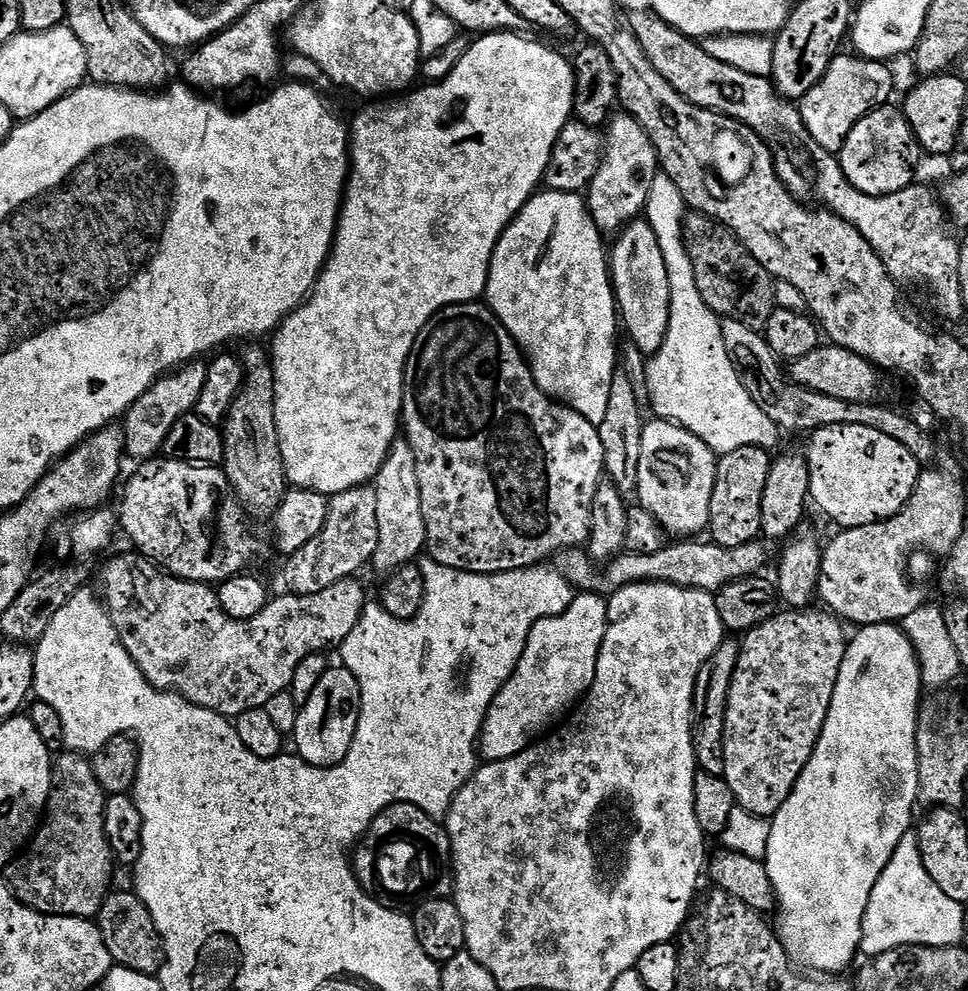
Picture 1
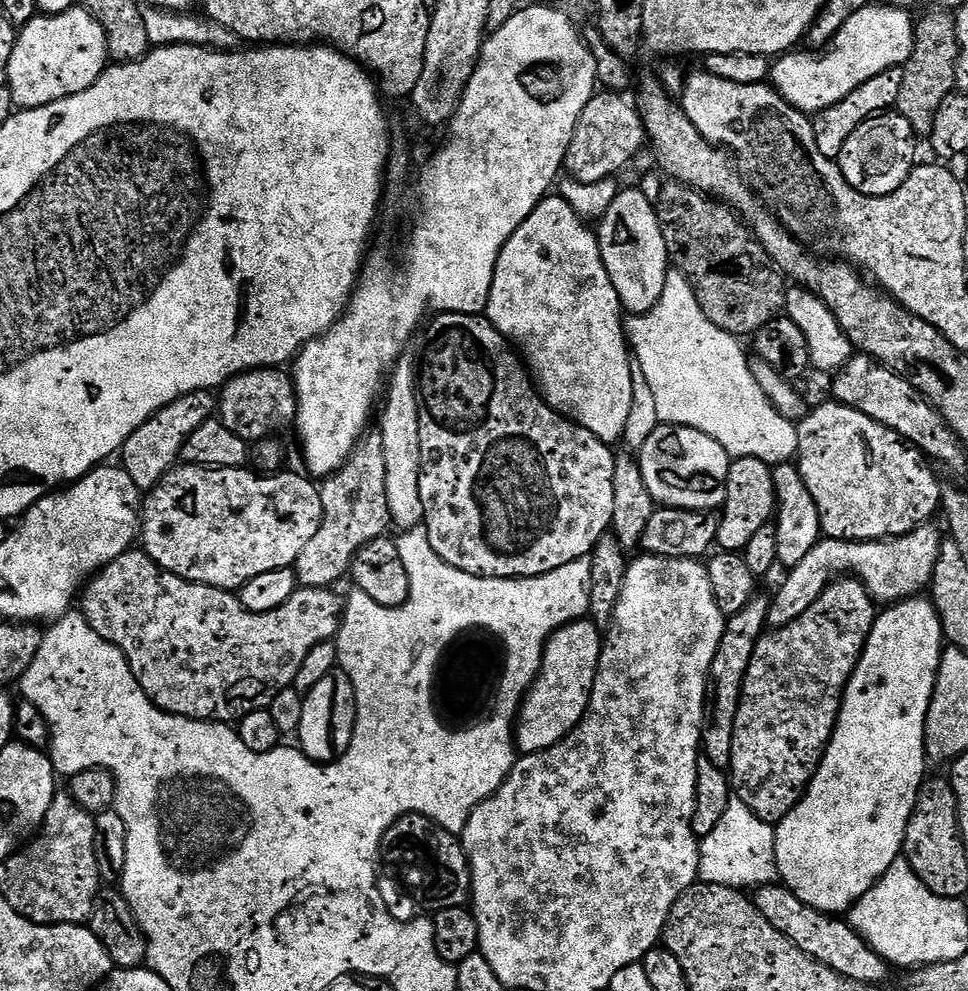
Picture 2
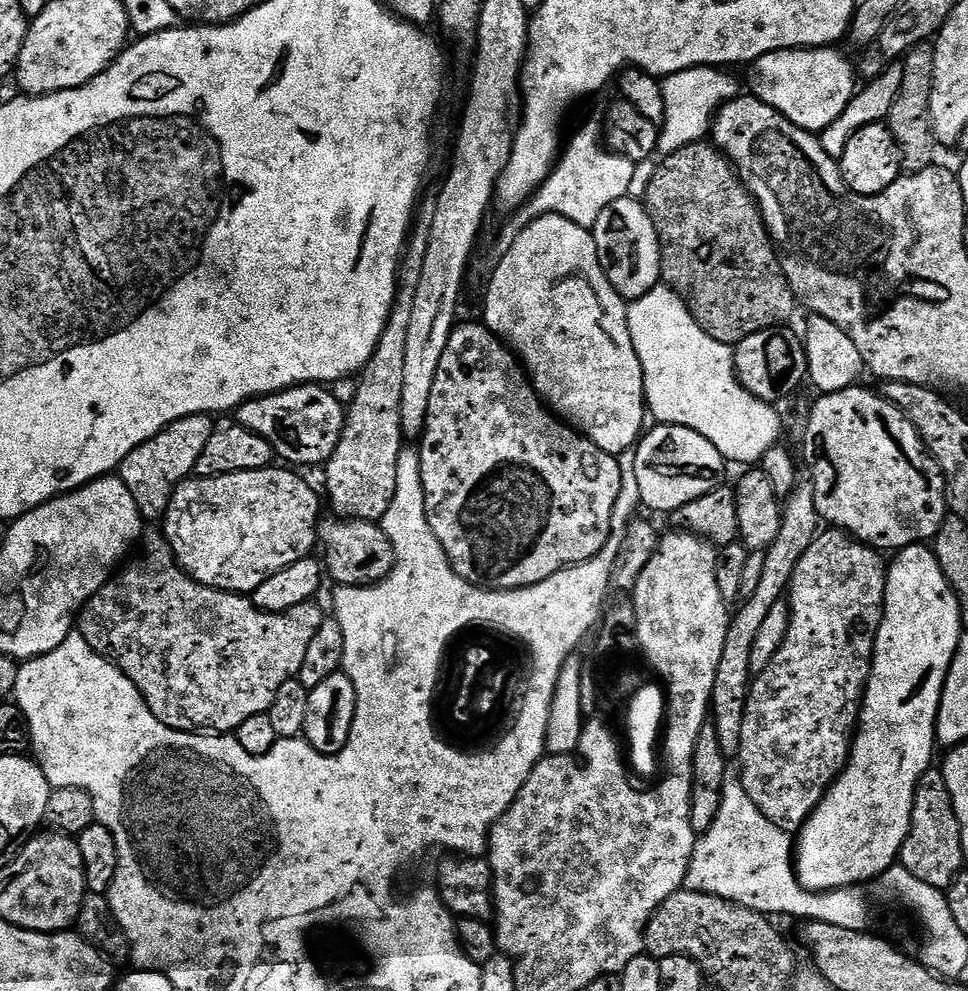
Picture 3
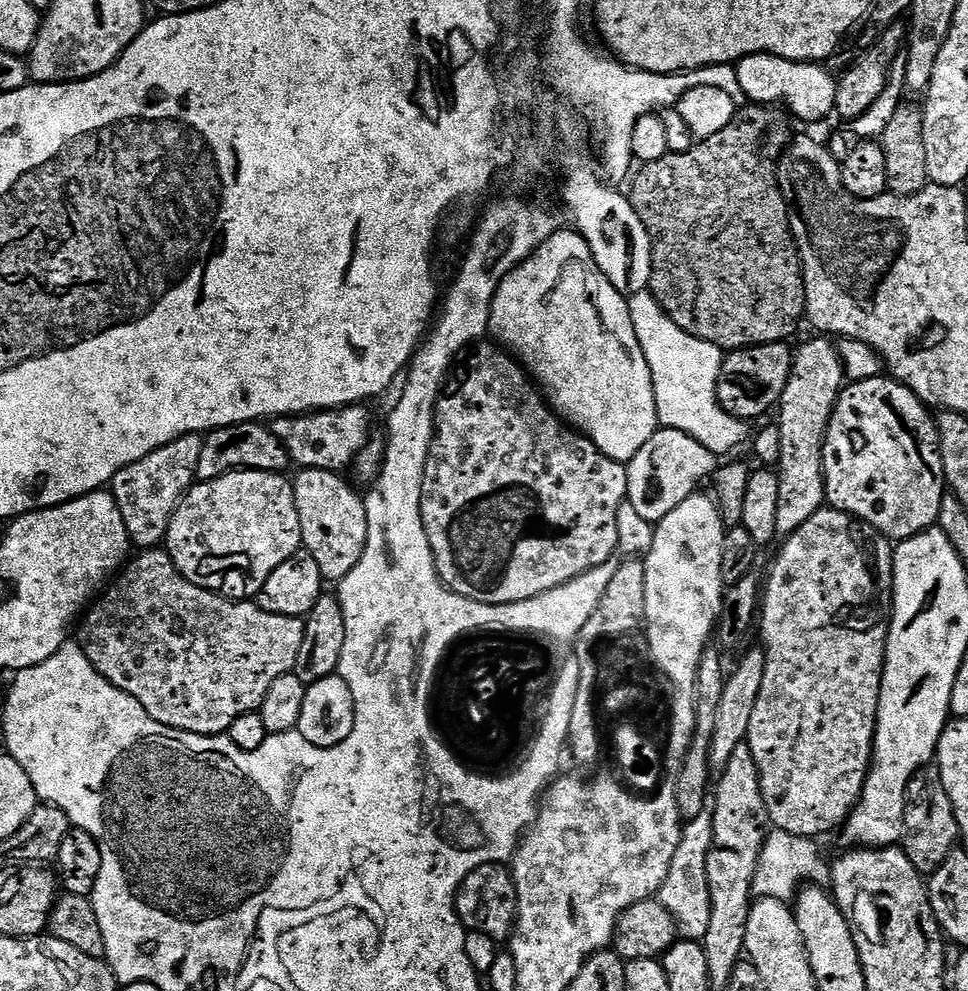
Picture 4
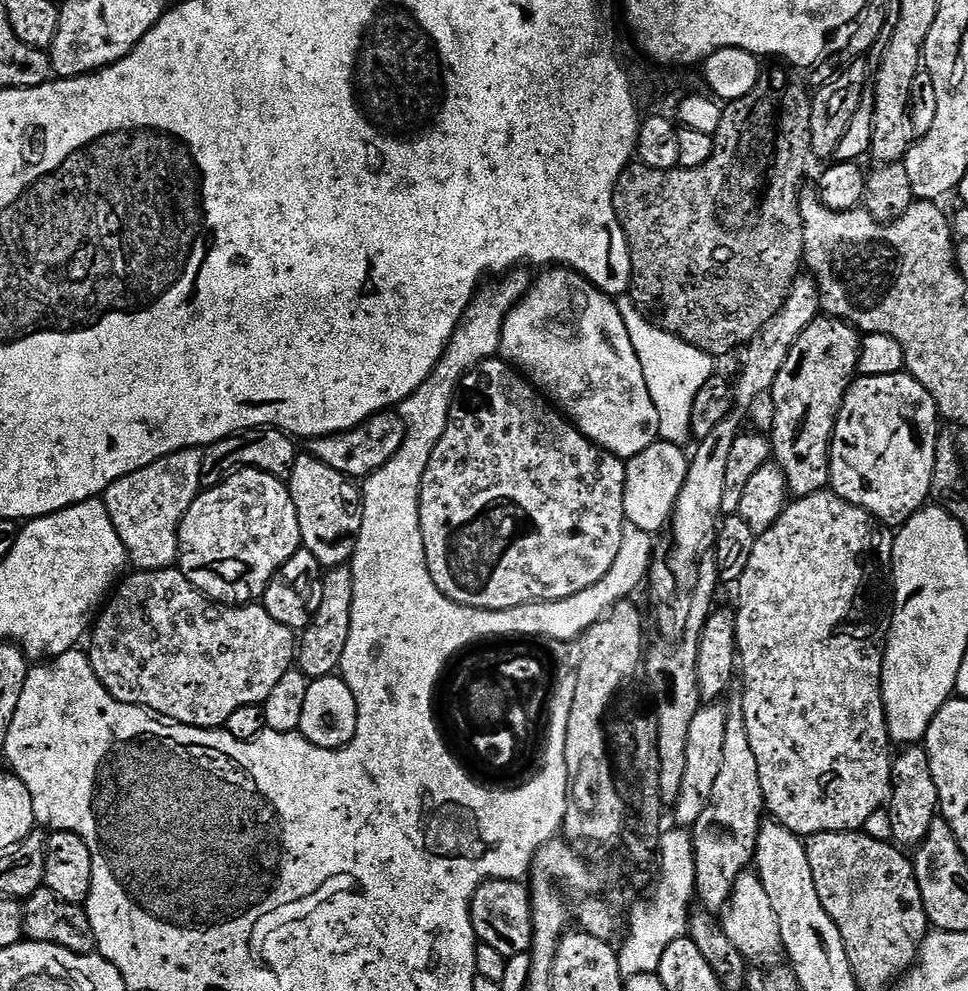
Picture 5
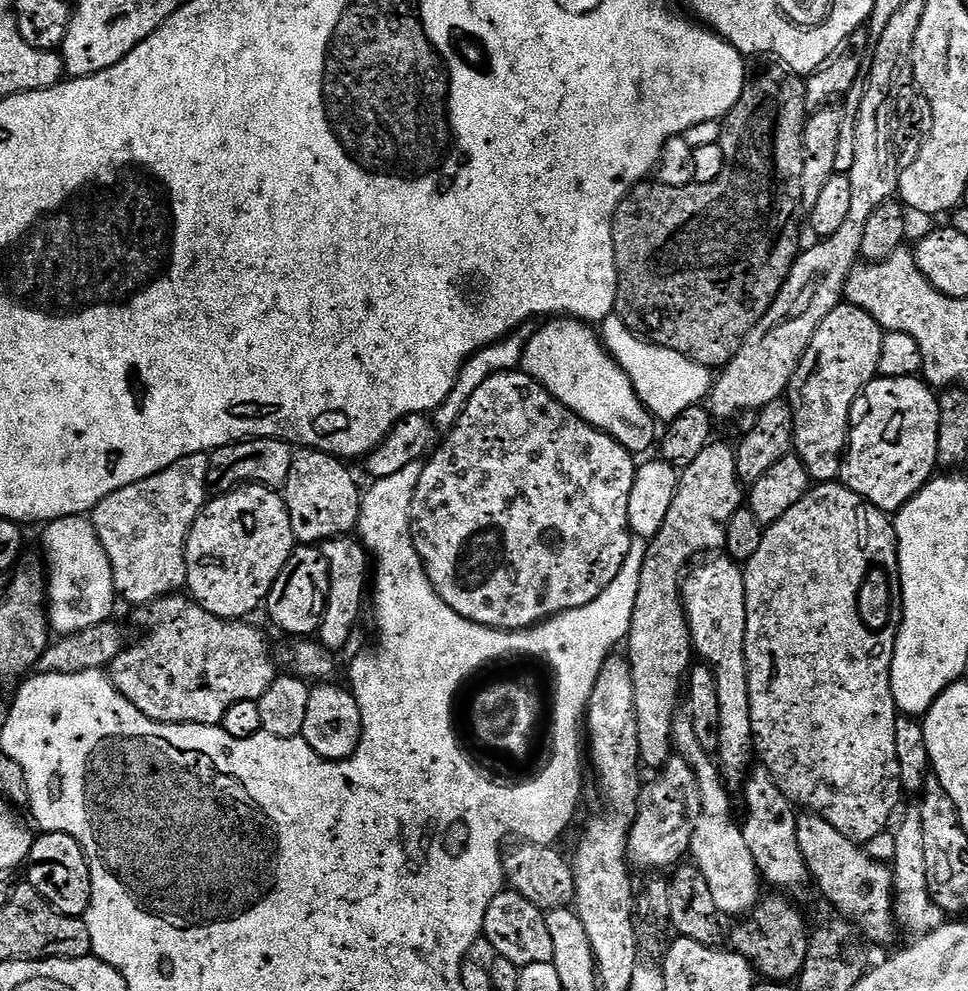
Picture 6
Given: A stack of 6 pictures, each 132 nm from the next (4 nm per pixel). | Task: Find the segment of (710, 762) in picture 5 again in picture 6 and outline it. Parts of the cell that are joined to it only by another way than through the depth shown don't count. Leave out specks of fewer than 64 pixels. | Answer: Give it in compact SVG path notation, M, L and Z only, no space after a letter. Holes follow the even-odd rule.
M668 766L659 773L660 776L652 785L647 785L636 810L636 820L628 831L628 858L633 869L668 868L679 865L689 855L692 846L692 835L696 829L696 819L700 816L700 783L696 781L695 771L688 768Z

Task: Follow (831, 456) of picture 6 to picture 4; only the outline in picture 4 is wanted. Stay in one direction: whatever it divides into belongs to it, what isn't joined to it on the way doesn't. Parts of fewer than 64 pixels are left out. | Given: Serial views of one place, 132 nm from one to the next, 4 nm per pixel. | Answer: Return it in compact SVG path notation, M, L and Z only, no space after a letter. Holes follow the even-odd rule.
M828 338L808 340L792 357L792 373L788 375L786 390L780 396L778 427L782 454L778 465L778 516L776 535L787 538L805 522L810 522L820 508L825 507L824 498L824 431L836 400L846 384L844 365L840 363L837 345Z

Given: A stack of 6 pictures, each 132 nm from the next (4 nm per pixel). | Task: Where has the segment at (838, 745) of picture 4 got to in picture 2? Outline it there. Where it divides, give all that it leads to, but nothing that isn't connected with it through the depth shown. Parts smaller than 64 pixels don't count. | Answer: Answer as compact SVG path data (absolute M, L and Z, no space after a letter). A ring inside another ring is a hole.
M837 578L820 595L818 602L814 602L814 606L810 606L810 610L806 610L806 614L802 614L802 618L798 618L781 628L765 631L764 635L760 637L758 646L754 646L754 658L750 658L750 670L744 675L744 689L740 695L740 705L734 722L734 750L732 751L730 779L735 799L741 800L746 806L750 806L750 810L754 810L754 814L758 814L758 818L762 818L767 824L775 826L779 824L782 818L786 818L786 814L790 814L790 810L794 810L796 803L804 797L808 783L814 778L814 774L824 757L826 746L836 729L836 719L840 713L840 701L844 699L844 687L848 684L849 678L852 677L852 671L856 669L856 664L859 662L864 649L864 643L868 641L868 635L874 626L877 615L877 601L872 599L872 595L868 593L861 580L858 578Z

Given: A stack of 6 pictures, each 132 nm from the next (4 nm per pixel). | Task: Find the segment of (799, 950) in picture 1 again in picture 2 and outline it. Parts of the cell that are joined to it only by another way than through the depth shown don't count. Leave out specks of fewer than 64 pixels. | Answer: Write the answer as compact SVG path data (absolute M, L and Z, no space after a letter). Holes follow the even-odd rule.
M913 598L902 600L898 604L885 607L879 613L874 622L874 626L868 635L868 641L864 643L864 649L860 655L860 660L856 664L856 669L852 671L852 677L844 687L844 699L840 701L840 713L836 719L836 729L830 738L830 742L824 751L822 762L814 774L814 778L808 783L808 789L804 791L804 797L782 818L776 829L776 870L779 879L785 888L788 888L802 902L814 906L819 912L829 914L847 913L865 894L876 885L890 870L890 866L895 860L901 859L904 851L904 839L906 838L906 826L912 817L912 811L918 798L918 790L921 782L926 779L924 764L926 757L924 750L924 723L926 722L928 708L931 705L932 692L935 690L936 675L939 672L941 651L945 647L944 631L940 625L940 619L936 613L931 599Z

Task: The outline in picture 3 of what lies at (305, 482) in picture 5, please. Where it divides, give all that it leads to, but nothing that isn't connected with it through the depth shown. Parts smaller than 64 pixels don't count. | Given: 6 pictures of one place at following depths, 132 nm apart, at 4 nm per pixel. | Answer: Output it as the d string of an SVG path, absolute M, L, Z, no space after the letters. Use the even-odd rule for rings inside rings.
M321 519L318 524L318 540L322 548L324 544L322 560L327 575L331 579L333 576L340 586L363 586L383 580L394 563L392 543L386 538L383 527L371 520L331 519Z

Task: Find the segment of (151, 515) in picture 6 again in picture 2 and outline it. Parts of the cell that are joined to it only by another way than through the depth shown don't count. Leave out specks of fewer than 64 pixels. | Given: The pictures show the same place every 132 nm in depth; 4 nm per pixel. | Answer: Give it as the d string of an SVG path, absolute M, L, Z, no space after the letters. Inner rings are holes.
M211 391L191 392L170 402L165 408L155 412L146 423L138 426L138 430L134 430L130 438L126 438L122 449L122 467L126 474L130 474L130 478L134 478L134 486L142 490L155 488L171 468L177 467L186 438L190 438L190 434L194 434L194 430L198 430L202 422L213 419L217 408L217 397Z

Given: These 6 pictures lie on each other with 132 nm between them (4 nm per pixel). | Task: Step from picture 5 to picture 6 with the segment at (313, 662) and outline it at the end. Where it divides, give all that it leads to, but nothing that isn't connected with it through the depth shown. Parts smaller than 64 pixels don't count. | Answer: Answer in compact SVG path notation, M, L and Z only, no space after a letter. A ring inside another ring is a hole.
M351 535L339 536L325 540L322 545L328 563L328 601L320 623L318 643L333 654L340 654L351 642L352 631L360 620L360 611L366 608L366 589L370 584L370 553L359 539L352 539Z

